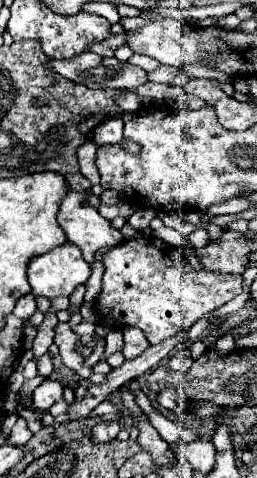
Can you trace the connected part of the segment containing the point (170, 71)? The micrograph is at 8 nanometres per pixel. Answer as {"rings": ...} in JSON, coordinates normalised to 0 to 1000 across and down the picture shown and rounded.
{"rings":[[[626,136],[607,146],[576,151],[576,165],[599,174],[654,176],[700,149],[696,142],[673,138]]]}

